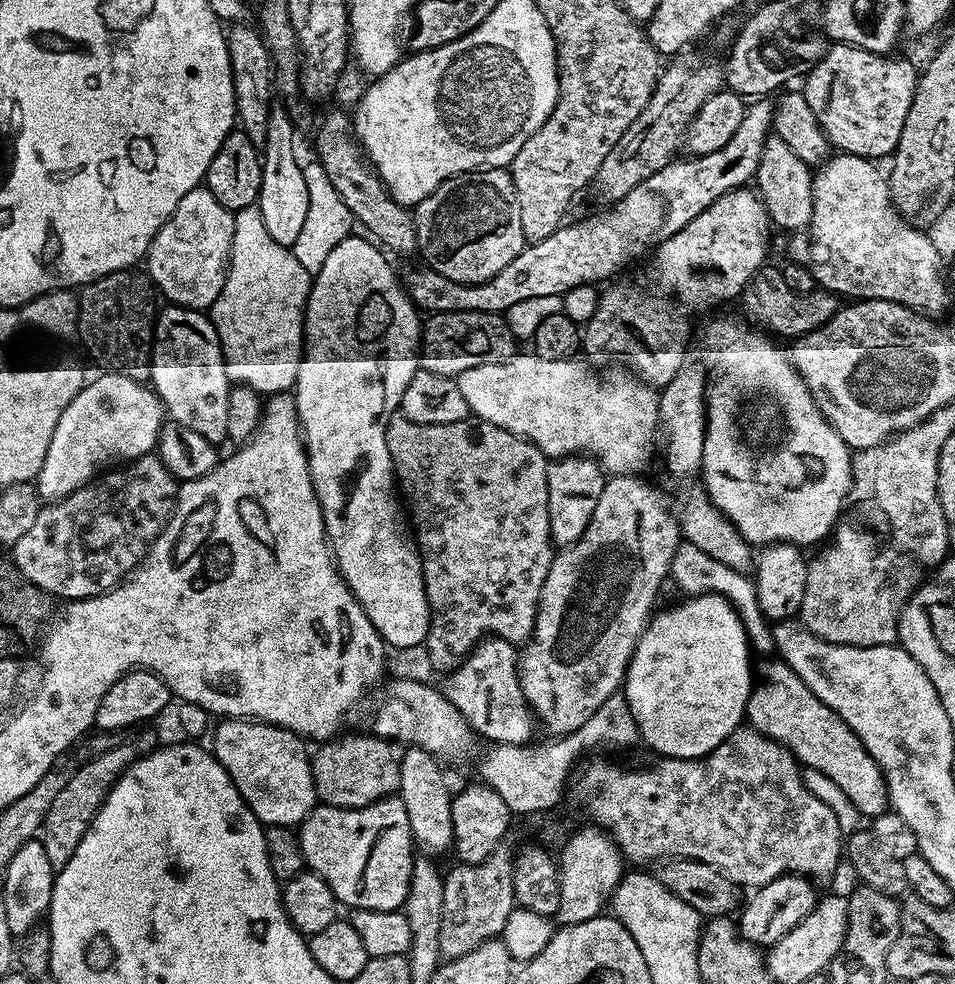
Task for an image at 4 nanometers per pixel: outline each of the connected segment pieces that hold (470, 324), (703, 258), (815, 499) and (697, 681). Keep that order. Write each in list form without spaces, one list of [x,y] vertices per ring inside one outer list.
[[[437,312],[429,315],[422,324],[420,337],[420,363],[426,370],[434,374],[461,376],[466,370],[474,370],[474,366],[483,364],[504,364],[518,352],[518,341],[512,335],[507,319],[495,312]]]
[[[745,186],[722,194],[722,198],[706,206],[706,210],[702,210],[694,222],[682,226],[678,234],[660,241],[655,249],[656,265],[652,272],[645,274],[641,284],[620,284],[609,292],[599,293],[596,309],[582,328],[583,355],[589,361],[612,360],[617,356],[618,359],[625,360],[629,364],[627,367],[638,374],[644,383],[657,390],[665,388],[686,367],[687,360],[684,359],[688,356],[692,319],[707,308],[716,308],[735,296],[737,299],[744,287],[756,277],[756,273],[765,267],[768,228],[772,227],[772,219],[768,217],[768,210],[760,199],[759,191]]]
[[[720,324],[712,332],[712,348],[708,352],[708,360],[712,363],[712,376],[716,381],[709,383],[706,388],[706,427],[704,443],[698,452],[698,464],[704,468],[704,488],[712,505],[726,517],[742,534],[742,538],[753,546],[769,544],[816,544],[827,541],[833,535],[836,521],[840,519],[852,488],[852,458],[853,453],[843,438],[834,430],[834,426],[824,416],[824,412],[812,397],[812,391],[806,386],[800,372],[792,365],[792,358],[787,347],[779,348],[777,341],[764,340],[765,333],[755,327],[744,324]]]
[[[706,593],[698,596],[689,595],[681,600],[681,604],[676,604],[673,608],[666,609],[665,612],[657,611],[652,619],[649,620],[647,628],[640,635],[640,641],[632,655],[632,661],[628,664],[628,672],[624,675],[622,693],[629,704],[630,714],[634,716],[634,722],[637,723],[641,741],[644,742],[645,740],[654,751],[660,752],[656,754],[669,760],[697,760],[706,754],[710,754],[718,746],[722,746],[722,742],[726,742],[726,738],[730,738],[730,734],[734,734],[734,730],[745,723],[748,699],[754,687],[754,679],[752,680],[752,658],[754,658],[754,652],[749,645],[747,630],[740,620],[739,613],[736,612],[735,606],[726,597],[718,596],[714,593]]]

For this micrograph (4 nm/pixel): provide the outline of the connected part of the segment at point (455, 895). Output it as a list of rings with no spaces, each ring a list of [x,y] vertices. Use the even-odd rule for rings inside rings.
[[[508,842],[497,844],[490,858],[482,862],[457,863],[455,867],[444,876],[440,923],[440,954],[444,960],[453,960],[462,954],[470,954],[470,950],[482,946],[482,942],[497,939],[516,904],[512,885],[516,869],[514,848],[511,848]]]

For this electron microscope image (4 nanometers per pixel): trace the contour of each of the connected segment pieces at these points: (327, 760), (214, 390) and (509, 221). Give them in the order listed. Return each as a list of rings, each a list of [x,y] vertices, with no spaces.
[[[365,734],[365,736],[337,735],[335,738],[321,743],[317,752],[311,753],[312,777],[316,787],[317,797],[323,803],[335,808],[365,808],[374,802],[394,796],[400,790],[400,756],[397,749],[387,740],[378,736]]]
[[[179,306],[164,307],[159,309],[156,326],[152,329],[151,387],[159,396],[163,411],[175,423],[194,430],[194,434],[202,434],[202,438],[211,444],[223,445],[222,442],[228,440],[226,418],[230,381],[219,334],[203,311]]]
[[[485,168],[474,172],[464,172],[443,180],[436,189],[415,205],[412,218],[416,227],[416,246],[419,255],[424,255],[423,263],[438,274],[459,284],[481,284],[502,266],[510,266],[514,258],[526,246],[522,234],[522,213],[518,211],[518,194],[514,194],[511,171],[503,168]]]

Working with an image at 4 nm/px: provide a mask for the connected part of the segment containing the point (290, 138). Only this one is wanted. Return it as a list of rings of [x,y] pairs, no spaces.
[[[280,102],[273,103],[268,112],[268,129],[262,145],[260,169],[262,170],[262,182],[258,205],[263,225],[266,226],[266,231],[271,238],[291,249],[298,242],[298,233],[302,231],[302,226],[306,222],[306,214],[310,211],[310,190],[306,190],[306,178],[301,161],[296,161],[296,128],[292,125],[292,116],[280,105]]]

